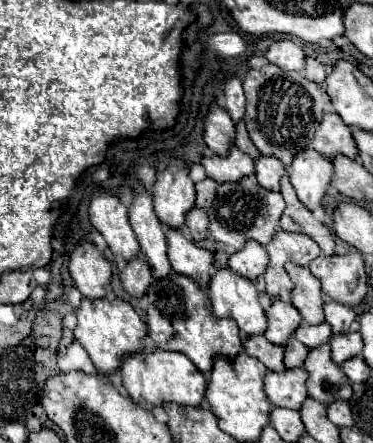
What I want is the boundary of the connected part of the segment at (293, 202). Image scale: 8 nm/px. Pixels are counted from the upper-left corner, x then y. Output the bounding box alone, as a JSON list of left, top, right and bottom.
[279,176,335,256]

